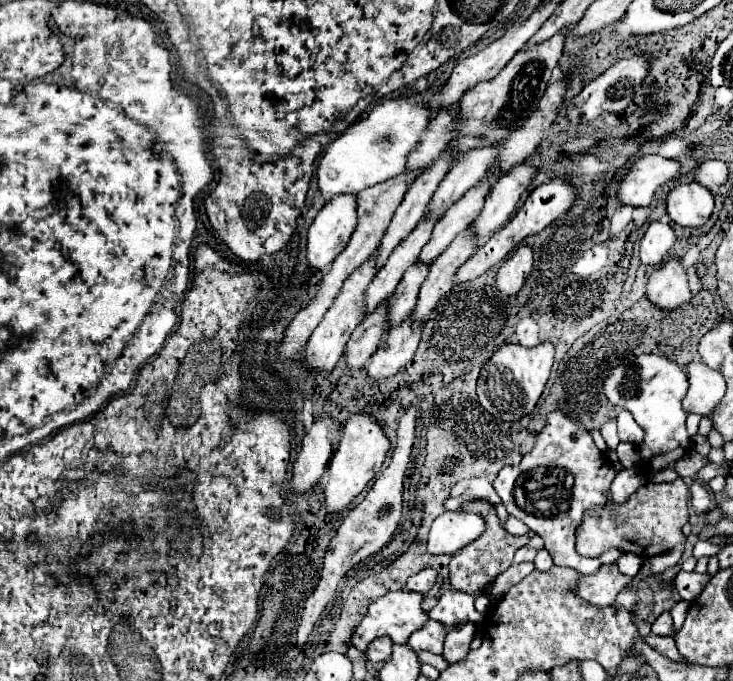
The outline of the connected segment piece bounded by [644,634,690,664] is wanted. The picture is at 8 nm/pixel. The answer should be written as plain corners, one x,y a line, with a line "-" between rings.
648,634
646,638
646,644
656,648
662,656
674,660
674,662
684,662
684,664
690,664
688,660
682,660
682,656
678,656
678,650
676,650
676,642
672,636
656,636
656,634

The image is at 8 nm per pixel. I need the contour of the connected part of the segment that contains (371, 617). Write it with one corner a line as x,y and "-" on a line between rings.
402,590
402,592
390,592
390,594
384,594
380,596
378,600
374,600
370,606
368,606
368,612
366,616
362,618
362,622
354,628
354,634
350,638
352,646
358,648
358,650
366,650
366,644
370,644
370,640
378,638
378,636
390,636
396,644
406,644
408,642
408,636
412,632
416,632
418,628
422,628
422,624
428,620
428,614
420,608
422,604
422,594
418,592
408,592
408,590

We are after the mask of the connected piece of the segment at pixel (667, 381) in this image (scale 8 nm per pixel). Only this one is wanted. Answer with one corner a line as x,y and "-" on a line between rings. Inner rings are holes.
638,354
632,360
610,358
604,366
606,372
600,386
602,394
614,406
628,410
645,432
639,445
642,460
648,462
652,470
662,470
678,462
690,450
690,436
686,432
688,412
682,408
688,380
682,368
658,354

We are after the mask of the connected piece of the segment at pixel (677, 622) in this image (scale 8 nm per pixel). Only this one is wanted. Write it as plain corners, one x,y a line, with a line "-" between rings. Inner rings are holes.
678,602
674,608
672,608
672,622
674,622
674,630
680,630
682,624
684,624
684,618
686,618
686,612
688,612
688,602

